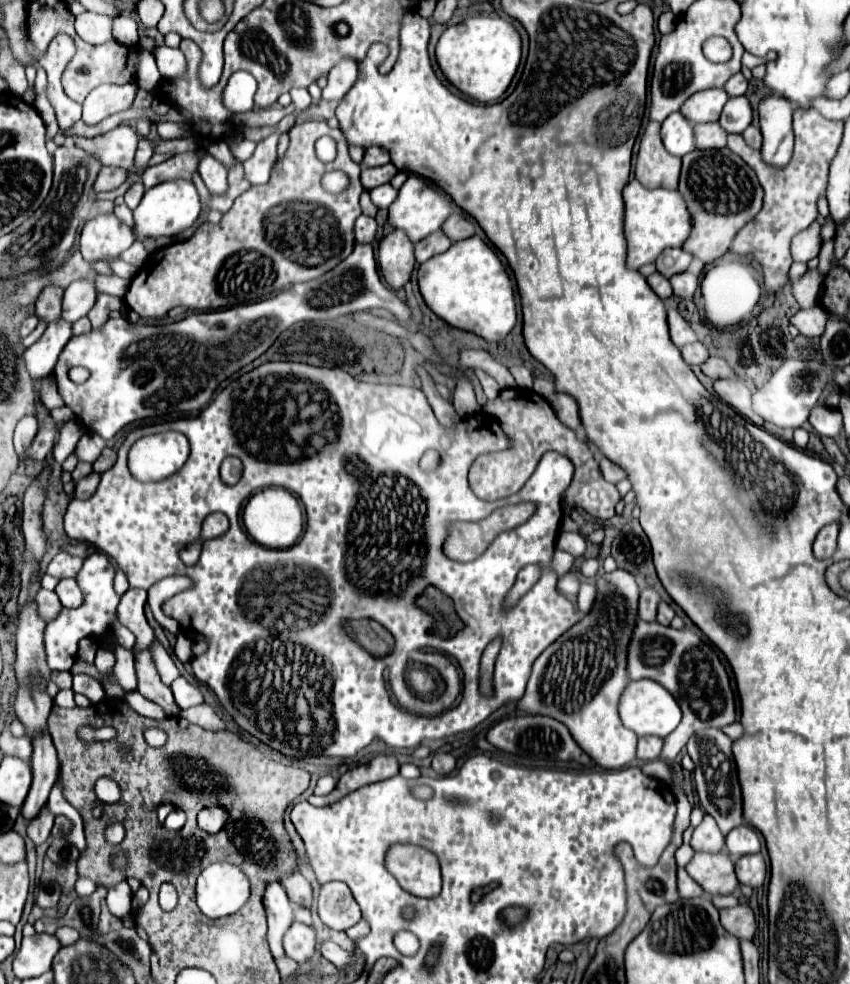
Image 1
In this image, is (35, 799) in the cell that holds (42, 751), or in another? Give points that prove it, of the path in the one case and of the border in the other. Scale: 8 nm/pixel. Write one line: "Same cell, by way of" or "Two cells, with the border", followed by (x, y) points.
Same cell, by way of (39, 774)

